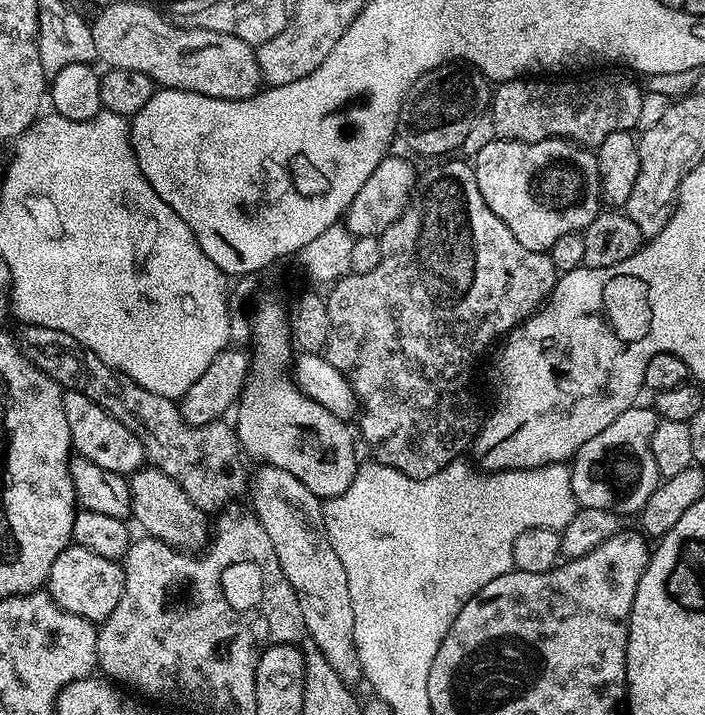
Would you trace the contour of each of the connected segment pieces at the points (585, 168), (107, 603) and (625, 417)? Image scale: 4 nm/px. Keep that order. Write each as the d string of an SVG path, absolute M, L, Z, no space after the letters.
M555 136L542 142L522 142L521 140L495 139L486 142L474 157L478 190L486 198L486 206L510 226L510 234L526 246L526 250L548 252L558 238L565 234L582 233L602 211L600 194L600 163L593 149L577 144L575 140L563 140Z
M77 544L64 548L62 554L58 554L46 585L48 595L62 610L93 622L102 622L114 614L114 606L118 606L123 589L124 570L117 561L102 558Z
M629 406L625 412L618 414L618 418L614 418L614 422L602 430L602 434L594 434L594 438L583 444L572 457L572 489L579 507L610 510L621 518L627 518L631 512L632 515L639 514L642 506L646 506L646 498L650 498L650 494L660 487L662 477L658 474L658 466L654 466L654 450L650 450L650 438L654 438L658 415L655 407L640 407Z

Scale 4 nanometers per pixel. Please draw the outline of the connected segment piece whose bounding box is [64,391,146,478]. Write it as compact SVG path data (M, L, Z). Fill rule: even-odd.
M65 391L64 409L66 426L70 426L73 449L90 462L94 462L94 466L98 466L104 472L112 472L125 478L131 477L132 473L145 467L146 457L142 442L138 442L138 438L134 438L134 434L130 434L130 430L126 430L126 426L118 422L118 418L106 414L102 406L86 398L86 394Z

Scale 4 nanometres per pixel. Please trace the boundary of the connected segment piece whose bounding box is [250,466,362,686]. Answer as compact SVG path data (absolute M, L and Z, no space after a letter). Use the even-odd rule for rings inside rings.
M260 466L257 469L250 480L250 508L256 513L262 530L270 534L270 542L274 542L278 566L282 566L282 574L286 574L286 582L290 582L298 598L305 633L309 637L312 635L311 643L330 662L334 674L338 674L338 678L342 678L345 684L356 686L356 683L361 683L362 673L354 642L354 606L350 606L350 582L346 582L346 570L342 570L342 561L338 559L338 554L334 554L334 546L328 537L321 497L310 494L310 490L306 490L306 486L302 486L294 474L286 474L286 470L271 466Z

